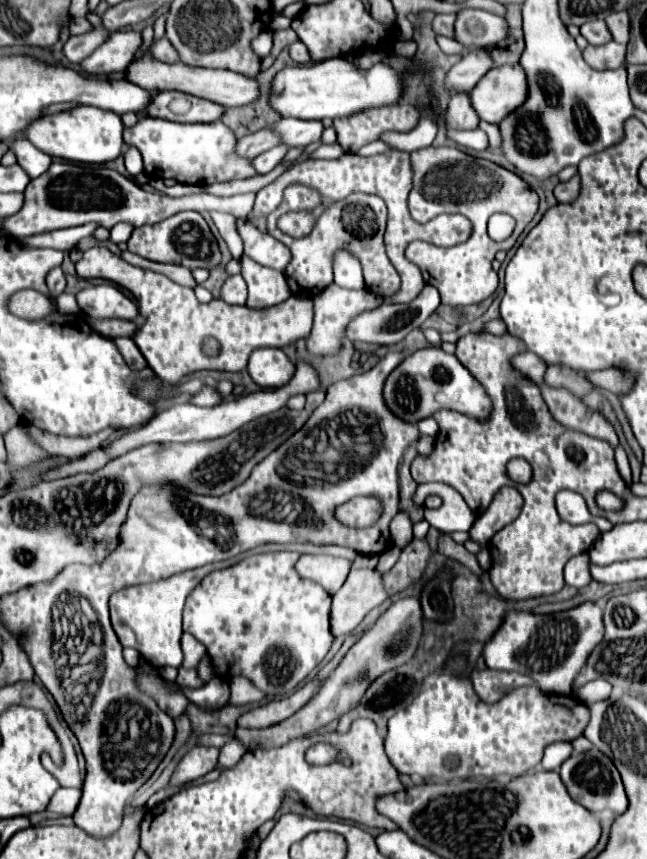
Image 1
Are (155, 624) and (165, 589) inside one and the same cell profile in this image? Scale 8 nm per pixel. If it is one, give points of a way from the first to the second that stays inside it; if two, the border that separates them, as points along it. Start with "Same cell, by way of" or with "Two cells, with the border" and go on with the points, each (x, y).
Same cell, by way of (162, 607)

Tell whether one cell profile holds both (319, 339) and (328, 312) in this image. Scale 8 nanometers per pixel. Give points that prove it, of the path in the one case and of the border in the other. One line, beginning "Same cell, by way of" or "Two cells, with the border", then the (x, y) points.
Same cell, by way of (339, 322)

